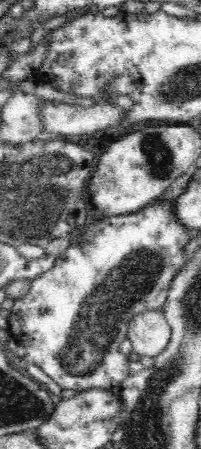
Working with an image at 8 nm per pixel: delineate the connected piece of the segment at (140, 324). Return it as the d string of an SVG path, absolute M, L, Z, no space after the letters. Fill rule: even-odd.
M147 310L130 318L127 338L131 341L133 351L140 356L156 357L169 344L171 334L164 312Z

